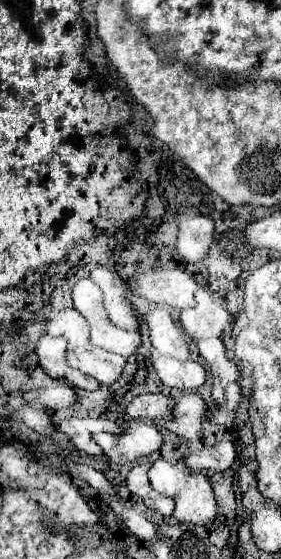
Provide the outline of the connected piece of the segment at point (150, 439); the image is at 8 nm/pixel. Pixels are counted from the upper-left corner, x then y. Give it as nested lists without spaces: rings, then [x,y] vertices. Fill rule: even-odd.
[[[141,420],[129,422],[125,434],[105,434],[103,438],[99,438],[99,446],[115,464],[131,464],[143,456],[157,452],[161,444],[161,432],[155,426],[145,424]]]

